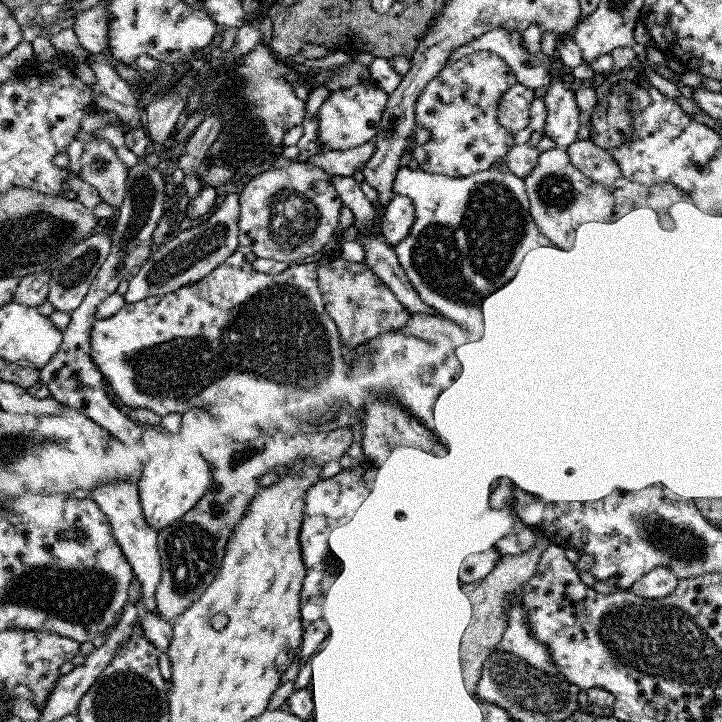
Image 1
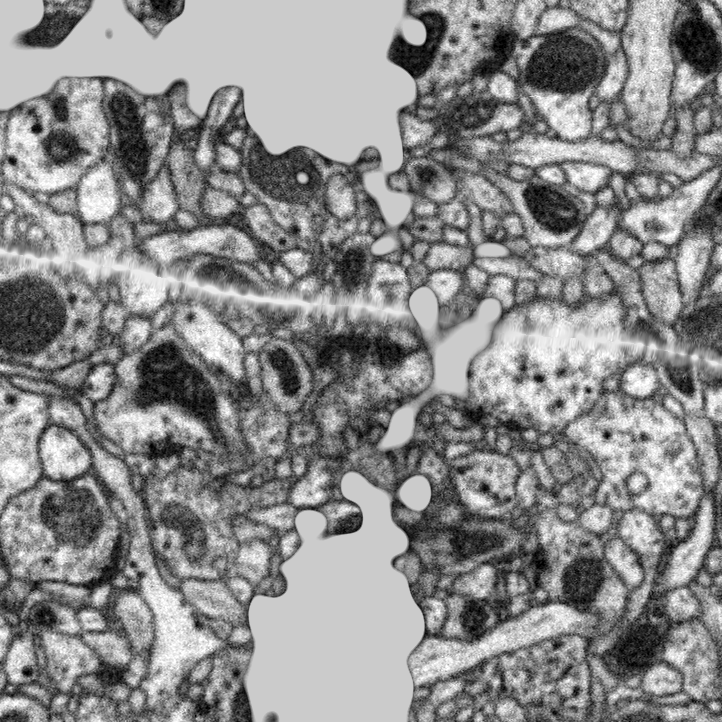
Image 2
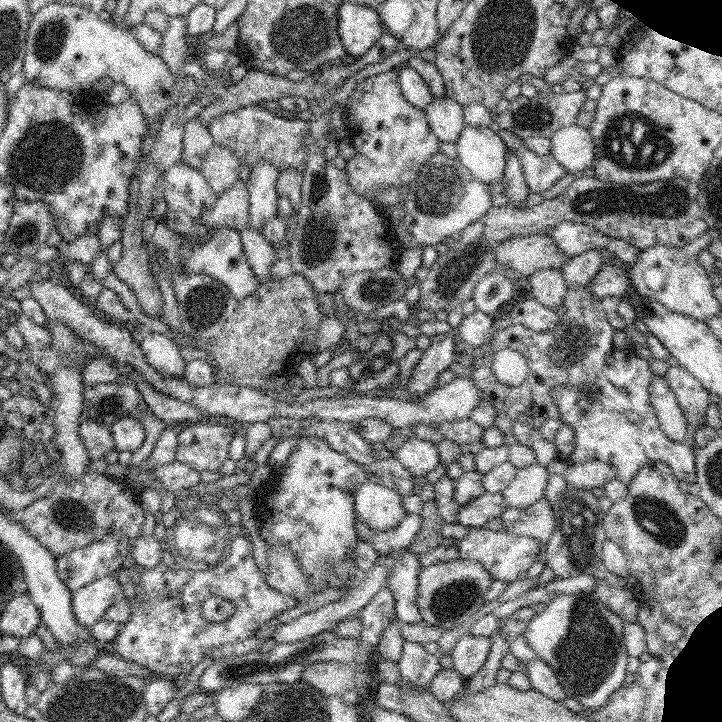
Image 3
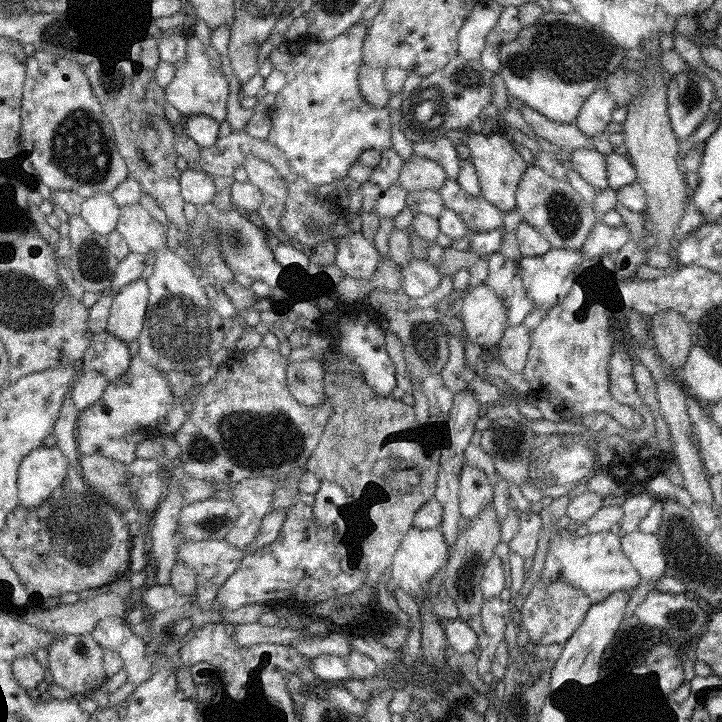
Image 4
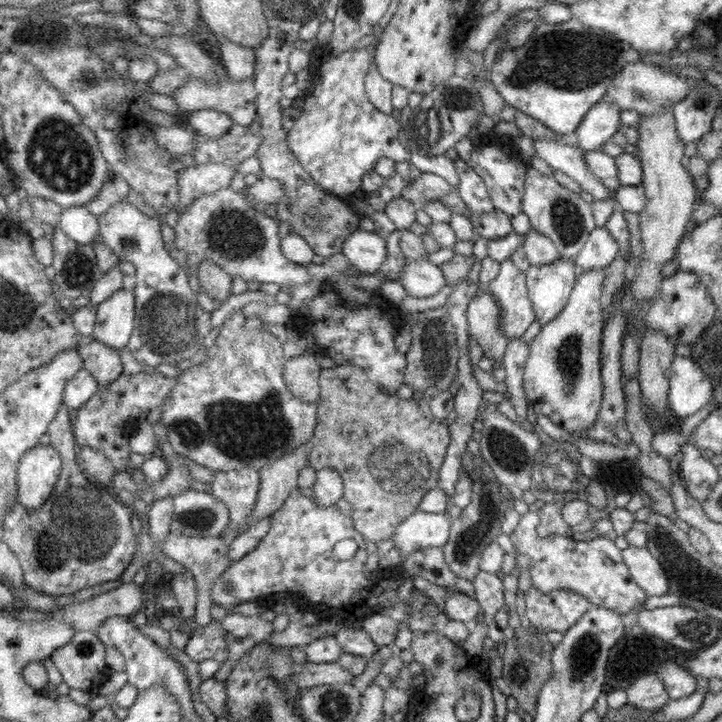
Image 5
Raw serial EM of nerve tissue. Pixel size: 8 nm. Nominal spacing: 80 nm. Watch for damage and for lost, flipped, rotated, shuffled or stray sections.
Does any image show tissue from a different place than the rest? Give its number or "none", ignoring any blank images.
1

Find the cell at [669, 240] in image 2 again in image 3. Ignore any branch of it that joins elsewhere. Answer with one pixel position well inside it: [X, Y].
[415, 666]

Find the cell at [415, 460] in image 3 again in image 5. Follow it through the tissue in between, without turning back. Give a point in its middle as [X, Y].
[422, 278]

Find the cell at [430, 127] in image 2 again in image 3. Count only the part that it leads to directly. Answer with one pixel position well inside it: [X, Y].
[594, 472]

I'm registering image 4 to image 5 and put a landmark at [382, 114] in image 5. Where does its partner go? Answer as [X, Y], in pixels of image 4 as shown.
[371, 101]

